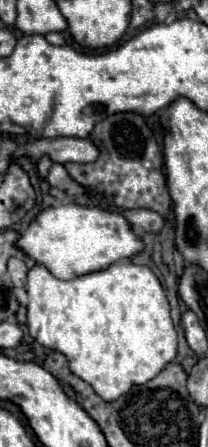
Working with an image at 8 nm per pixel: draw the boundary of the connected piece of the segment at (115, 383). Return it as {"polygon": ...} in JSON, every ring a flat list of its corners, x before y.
{"polygon":[[117,261,113,263,111,267,107,267,105,271,97,271,97,273,89,273,89,275,81,275,81,277,75,277,71,281,61,281,57,277,53,277,49,273,49,269,45,265,33,265,29,269,29,275,27,275,27,295,29,295,29,309,27,309,27,327,29,327,29,333,31,337,41,343,45,349,53,349,53,351,59,351,63,353,67,359,69,359,69,367,71,371,81,377,83,381,87,381,95,393,99,397,103,397,105,401,115,401,119,399,123,393,127,393,133,385,143,385,147,381,151,381,153,377,157,377,161,373,161,369,171,363,177,355,177,331,175,331,175,325,173,325,173,319,171,319,171,307,169,307,169,301,165,297,165,291,159,283,159,279,155,277,155,273,145,267,145,265,135,265,131,261]]}

